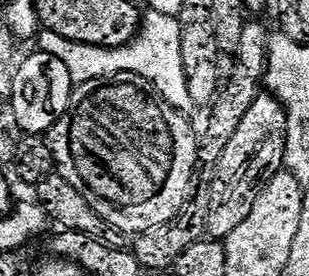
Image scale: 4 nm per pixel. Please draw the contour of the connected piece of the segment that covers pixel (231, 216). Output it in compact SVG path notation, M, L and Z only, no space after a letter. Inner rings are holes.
M258 93L251 108L248 108L246 115L243 116L242 123L236 128L235 134L231 136L230 142L219 155L216 155L217 171L213 170L210 184L210 210L206 216L205 234L213 240L224 240L228 238L231 232L235 232L235 228L239 228L239 224L243 224L243 220L247 220L247 216L251 216L251 208L255 204L255 200L265 189L265 185L276 176L282 173L285 165L285 136L286 126L288 124L288 116L283 107L282 102L272 93Z

